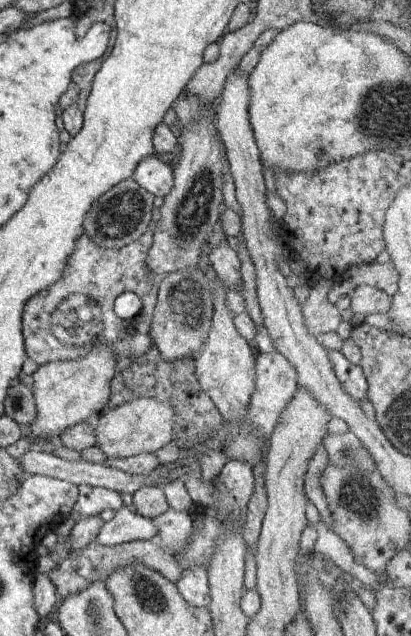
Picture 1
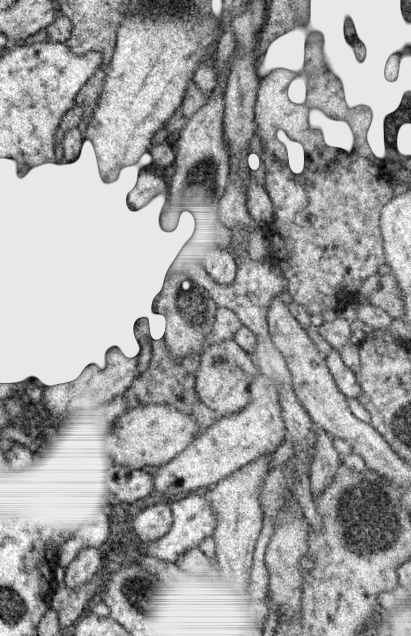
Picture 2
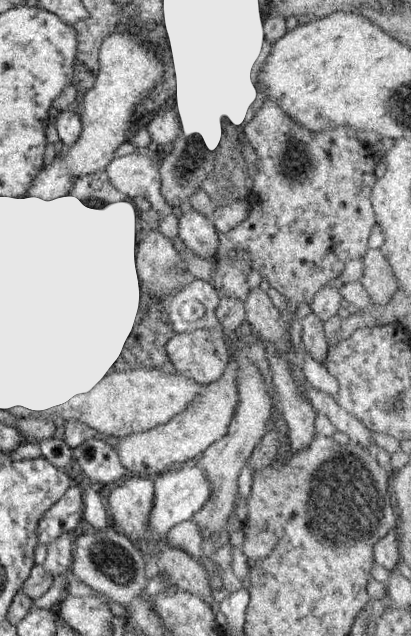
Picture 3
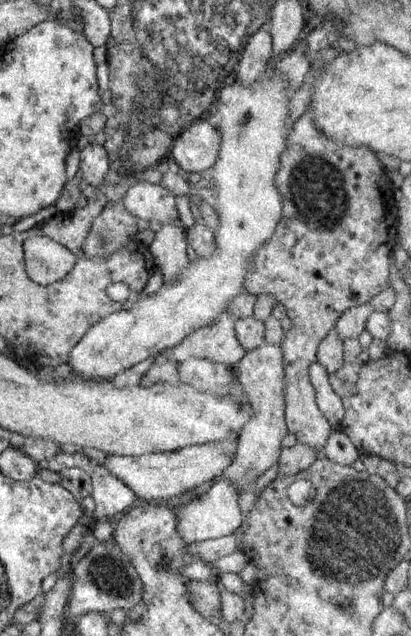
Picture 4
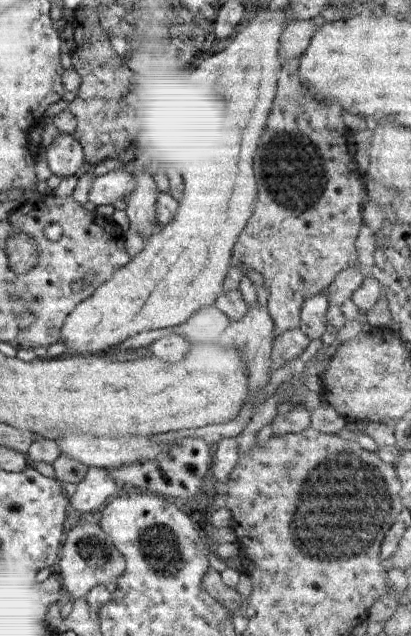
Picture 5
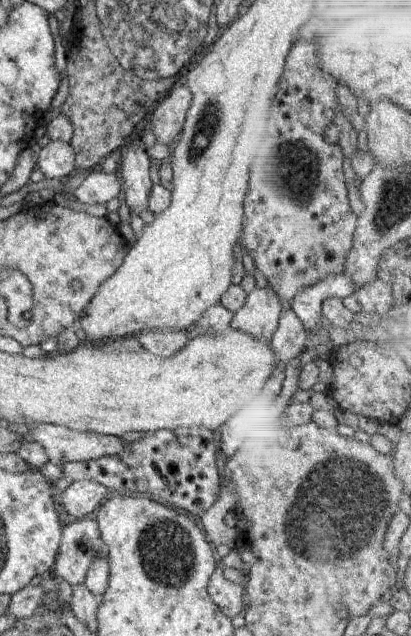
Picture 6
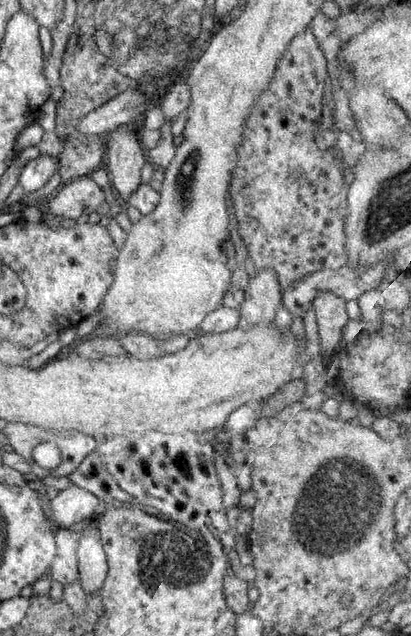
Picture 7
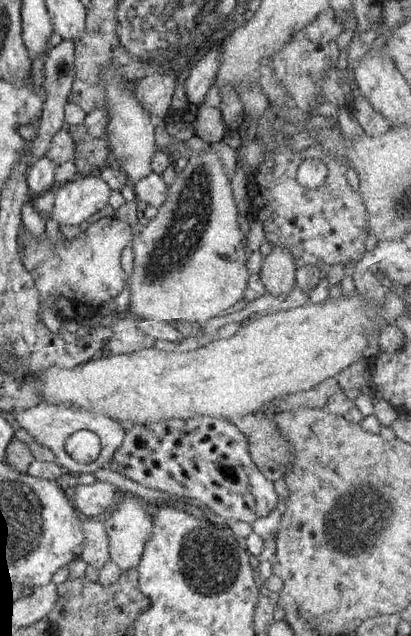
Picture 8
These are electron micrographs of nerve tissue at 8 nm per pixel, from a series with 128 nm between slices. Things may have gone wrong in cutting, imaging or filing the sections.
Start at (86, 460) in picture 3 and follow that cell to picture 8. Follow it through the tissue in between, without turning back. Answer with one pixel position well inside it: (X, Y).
(91, 501)

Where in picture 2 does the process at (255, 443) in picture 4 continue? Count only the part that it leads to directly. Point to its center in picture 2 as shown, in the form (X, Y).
(236, 504)

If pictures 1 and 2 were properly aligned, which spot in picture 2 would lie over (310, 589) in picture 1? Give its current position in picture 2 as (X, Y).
(320, 607)

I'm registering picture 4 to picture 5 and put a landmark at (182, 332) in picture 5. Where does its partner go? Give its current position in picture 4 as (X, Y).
(200, 352)

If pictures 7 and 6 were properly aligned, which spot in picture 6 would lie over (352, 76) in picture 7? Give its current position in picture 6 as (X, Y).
(357, 68)

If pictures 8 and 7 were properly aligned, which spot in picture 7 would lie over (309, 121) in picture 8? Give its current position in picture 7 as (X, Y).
(296, 124)

